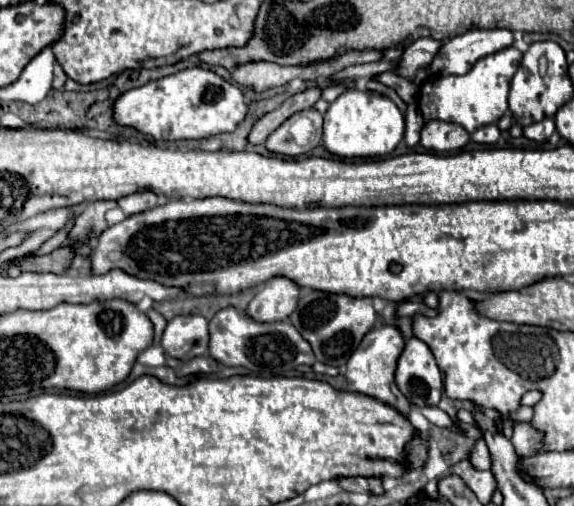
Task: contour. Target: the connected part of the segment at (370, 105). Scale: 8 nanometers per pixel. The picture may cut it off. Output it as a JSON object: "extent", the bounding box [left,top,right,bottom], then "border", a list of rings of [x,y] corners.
{"extent":[324,89,404,157],"border":[[[348,89],[324,113],[324,147],[338,157],[384,157],[404,137],[404,115],[388,97],[374,91]]]}

